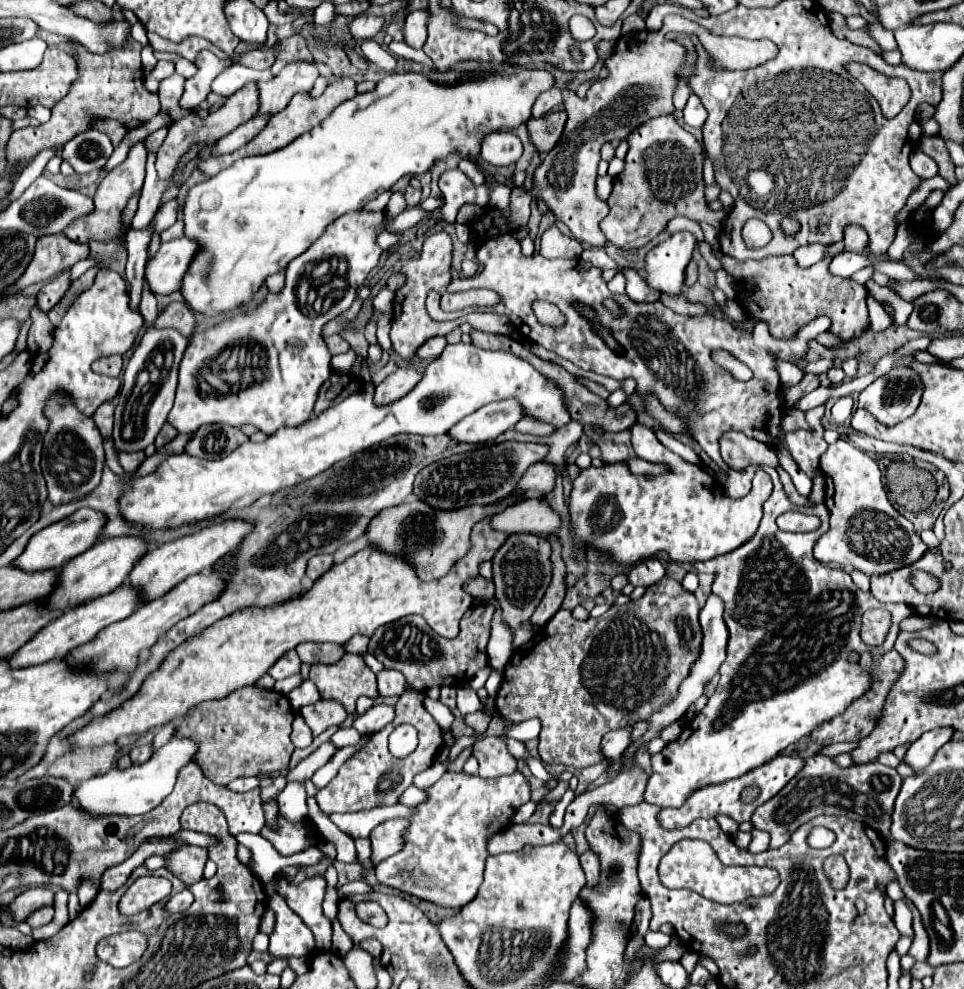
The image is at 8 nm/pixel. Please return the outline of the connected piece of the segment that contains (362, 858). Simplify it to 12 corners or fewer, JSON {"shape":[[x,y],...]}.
{"shape":[[356,838],[358,862],[370,864],[370,840]]}

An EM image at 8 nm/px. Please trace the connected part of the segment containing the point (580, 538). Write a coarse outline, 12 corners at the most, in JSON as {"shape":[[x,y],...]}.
{"shape":[[648,426],[636,456],[582,470],[572,542],[636,564],[690,564],[756,534],[773,488],[757,470],[734,500]]}

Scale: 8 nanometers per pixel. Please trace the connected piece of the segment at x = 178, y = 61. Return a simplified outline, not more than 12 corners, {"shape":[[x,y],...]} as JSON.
{"shape":[[158,52],[158,60],[170,60],[176,66],[176,72],[184,78],[196,74],[194,62],[182,58],[180,54]]}

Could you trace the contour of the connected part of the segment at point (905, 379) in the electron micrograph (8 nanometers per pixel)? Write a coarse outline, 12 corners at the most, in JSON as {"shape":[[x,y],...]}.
{"shape":[[894,366],[858,396],[858,408],[894,426],[916,412],[924,384]]}

